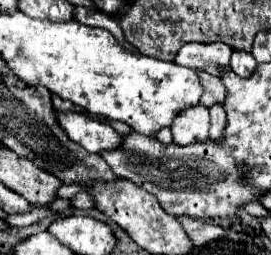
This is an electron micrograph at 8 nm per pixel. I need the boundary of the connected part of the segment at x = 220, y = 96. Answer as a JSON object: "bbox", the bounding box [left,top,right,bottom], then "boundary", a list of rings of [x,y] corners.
{"bbox":[198,71,226,107],"boundary":[[[204,71],[198,73],[198,77],[202,79],[202,87],[204,87],[204,95],[202,95],[202,105],[204,107],[212,107],[212,105],[224,105],[226,99],[226,87],[222,85],[222,79],[212,77]]]}

